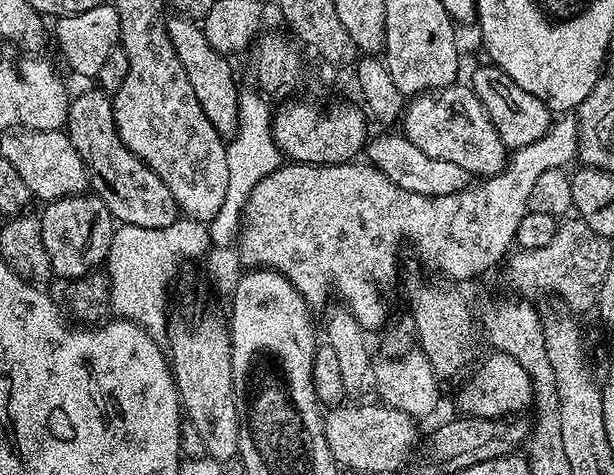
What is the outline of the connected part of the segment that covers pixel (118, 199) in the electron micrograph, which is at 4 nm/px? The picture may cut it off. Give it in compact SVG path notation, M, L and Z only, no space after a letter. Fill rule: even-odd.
M98 88L87 90L76 98L74 95L67 107L65 132L70 136L73 148L77 148L77 156L81 156L88 175L95 176L99 170L97 193L105 200L116 223L137 225L138 228L167 228L181 216L177 200L173 200L173 192L165 188L165 180L125 148L115 131L111 104L112 99Z

